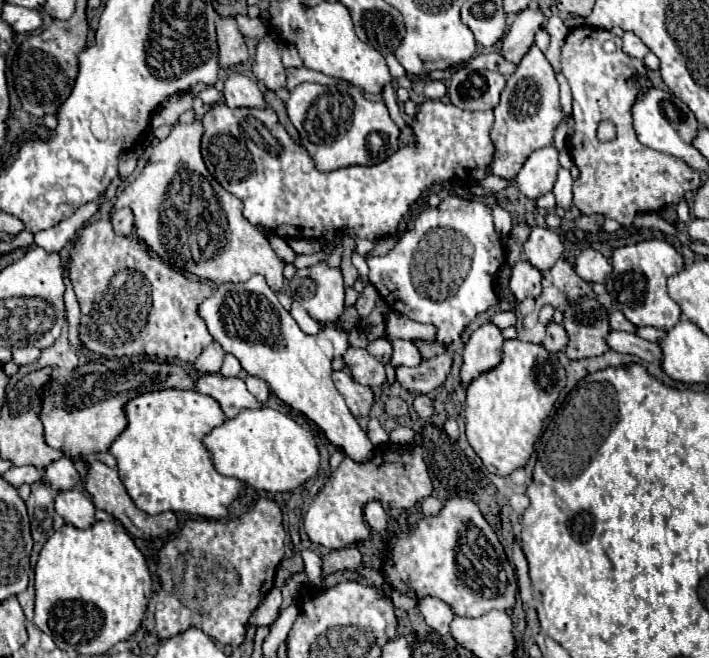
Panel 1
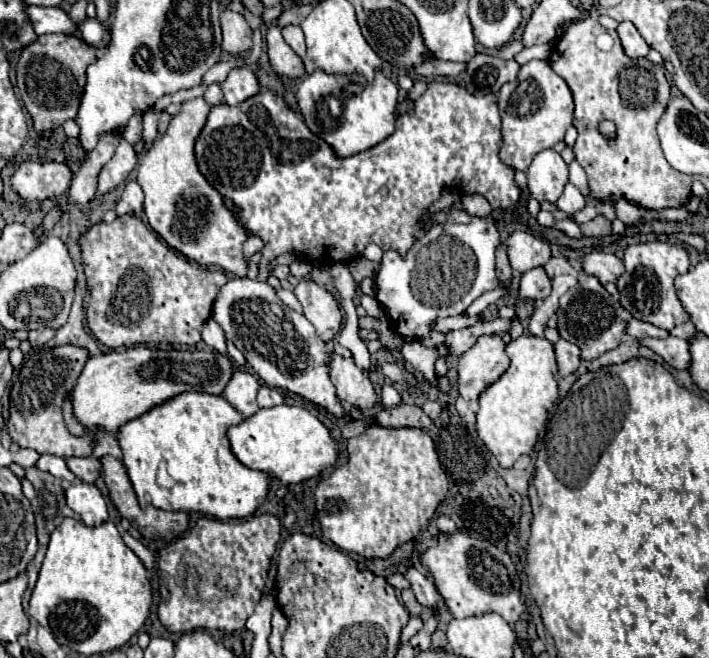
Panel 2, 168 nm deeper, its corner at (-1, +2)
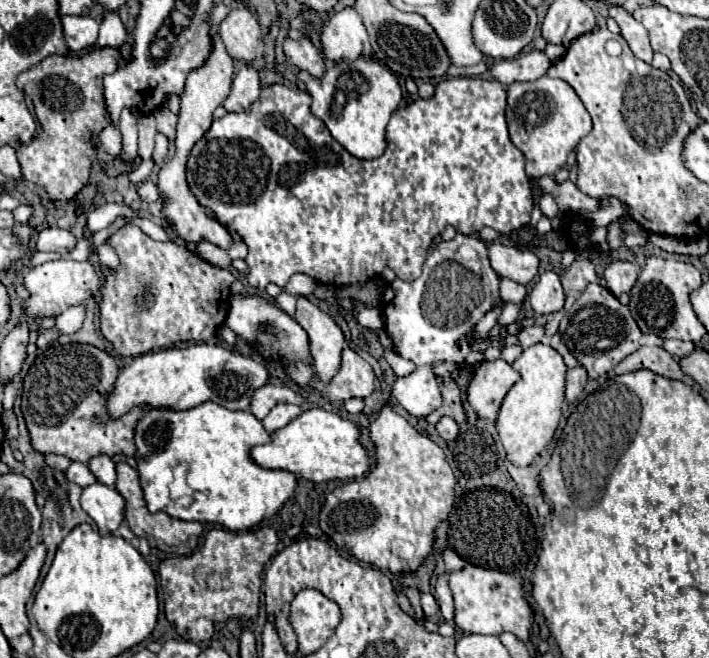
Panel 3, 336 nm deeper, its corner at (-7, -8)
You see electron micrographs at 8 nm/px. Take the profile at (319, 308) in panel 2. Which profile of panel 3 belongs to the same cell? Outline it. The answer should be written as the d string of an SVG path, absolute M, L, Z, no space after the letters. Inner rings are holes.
M307 296L297 298L297 310L293 318L309 336L309 352L313 358L315 376L321 382L329 382L341 368L341 352L345 346L341 328Z

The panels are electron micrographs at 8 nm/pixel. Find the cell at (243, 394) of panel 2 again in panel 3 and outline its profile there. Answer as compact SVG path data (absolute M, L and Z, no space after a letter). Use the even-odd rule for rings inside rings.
M265 384L263 388L255 390L255 394L253 394L251 414L255 414L259 420L263 420L275 404L303 404L303 402L305 402L305 398L289 386Z

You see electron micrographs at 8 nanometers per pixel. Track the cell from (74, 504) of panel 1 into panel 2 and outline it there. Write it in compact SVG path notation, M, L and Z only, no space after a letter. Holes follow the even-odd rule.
M75 482L65 490L67 506L81 516L85 526L95 526L97 520L99 524L109 518L107 514L107 504L105 498L101 496L99 488L95 484L87 482Z

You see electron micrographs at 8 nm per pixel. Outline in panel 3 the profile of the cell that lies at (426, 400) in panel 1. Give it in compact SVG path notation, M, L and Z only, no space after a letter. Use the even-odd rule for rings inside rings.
M443 416L437 424L435 424L435 430L437 430L437 434L443 438L443 440L455 440L457 436L459 436L459 426L457 426L457 422L453 420L453 418L447 418L447 416Z

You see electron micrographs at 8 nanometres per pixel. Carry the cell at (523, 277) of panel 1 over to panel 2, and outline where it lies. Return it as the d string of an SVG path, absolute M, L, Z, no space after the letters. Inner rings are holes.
M533 268L521 276L519 298L523 300L543 300L551 294L551 280L543 268Z

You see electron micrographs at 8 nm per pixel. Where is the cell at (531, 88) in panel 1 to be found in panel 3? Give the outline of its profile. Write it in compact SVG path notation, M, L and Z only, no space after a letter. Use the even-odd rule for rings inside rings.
M541 76L533 82L513 82L507 88L507 126L511 142L525 154L527 176L553 176L581 138L591 132L591 116L579 100L577 92L559 78Z

